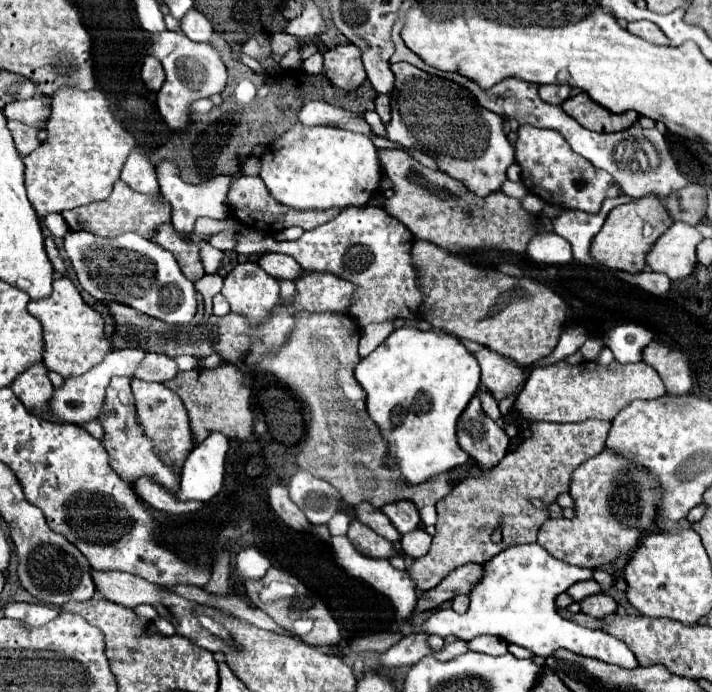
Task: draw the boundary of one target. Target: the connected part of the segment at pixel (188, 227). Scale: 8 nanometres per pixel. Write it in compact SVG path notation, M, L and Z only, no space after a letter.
M160 160L156 164L156 172L158 172L158 184L160 184L160 192L164 192L166 200L172 204L172 226L178 230L178 234L192 234L194 230L194 222L198 216L212 216L216 220L224 220L228 218L228 188L230 188L230 180L232 176L218 176L210 182L192 186L182 182L178 168L172 160Z

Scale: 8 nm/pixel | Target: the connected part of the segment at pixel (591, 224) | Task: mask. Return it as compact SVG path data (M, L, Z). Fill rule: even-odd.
M620 194L618 198L608 198L602 204L602 210L598 214L586 214L580 210L564 210L564 214L560 214L554 220L554 232L562 238L566 238L572 244L572 252L574 252L574 260L582 262L582 264L592 264L592 266L600 266L598 262L592 260L590 256L590 244L592 238L598 234L598 230L602 228L608 212L620 204L630 202L630 198L626 194Z

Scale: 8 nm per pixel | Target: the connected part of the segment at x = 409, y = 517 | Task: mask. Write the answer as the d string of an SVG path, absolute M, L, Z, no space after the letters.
M394 502L394 504L386 504L386 506L382 506L380 510L392 520L392 524L396 526L396 530L398 530L400 534L412 532L412 530L418 526L418 522L420 522L418 512L400 512L400 510L404 510L402 502L398 502L398 506L396 506L396 502Z

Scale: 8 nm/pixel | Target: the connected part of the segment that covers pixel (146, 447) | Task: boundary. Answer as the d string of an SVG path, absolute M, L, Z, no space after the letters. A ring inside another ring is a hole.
M118 376L110 382L106 390L106 400L104 400L104 414L100 418L100 424L104 426L104 440L102 446L106 448L110 456L110 466L118 472L120 478L126 482L136 482L140 476L148 474L168 490L176 492L178 490L178 476L172 472L170 466L166 466L154 452L152 452L152 442L142 434L140 426L136 424L136 414L134 414L134 398L130 392L130 378Z

